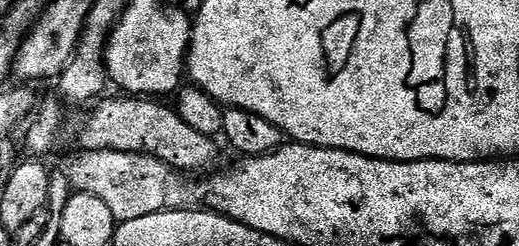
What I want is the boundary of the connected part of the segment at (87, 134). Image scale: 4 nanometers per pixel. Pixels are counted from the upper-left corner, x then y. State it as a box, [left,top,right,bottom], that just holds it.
[78,96,219,174]

